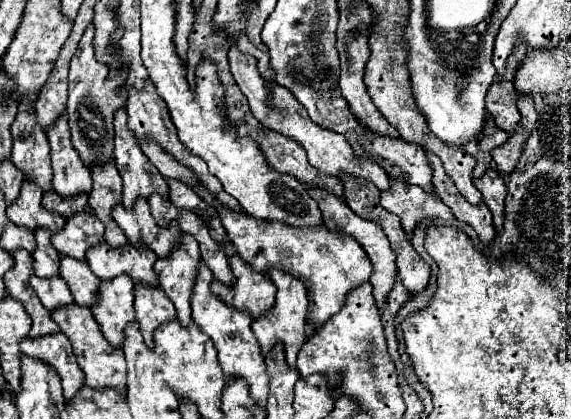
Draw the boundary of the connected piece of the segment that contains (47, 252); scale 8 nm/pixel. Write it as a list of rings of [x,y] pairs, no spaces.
[[[38,231],[36,235],[36,251],[34,251],[34,269],[36,275],[42,279],[52,279],[60,275],[60,255],[52,247],[52,233],[50,231]]]

